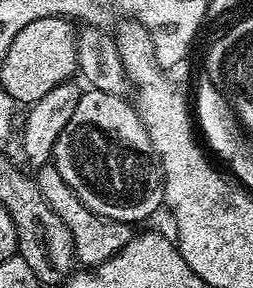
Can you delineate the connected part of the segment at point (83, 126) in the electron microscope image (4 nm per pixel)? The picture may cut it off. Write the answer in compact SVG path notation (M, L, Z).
M86 90L71 121L67 121L67 129L63 129L63 133L59 133L59 141L55 141L51 162L55 169L59 169L59 177L71 185L79 201L83 201L91 213L99 213L120 223L137 225L140 219L162 210L165 202L165 174L161 171L161 162L151 145L151 137L137 115L137 108L128 98Z

